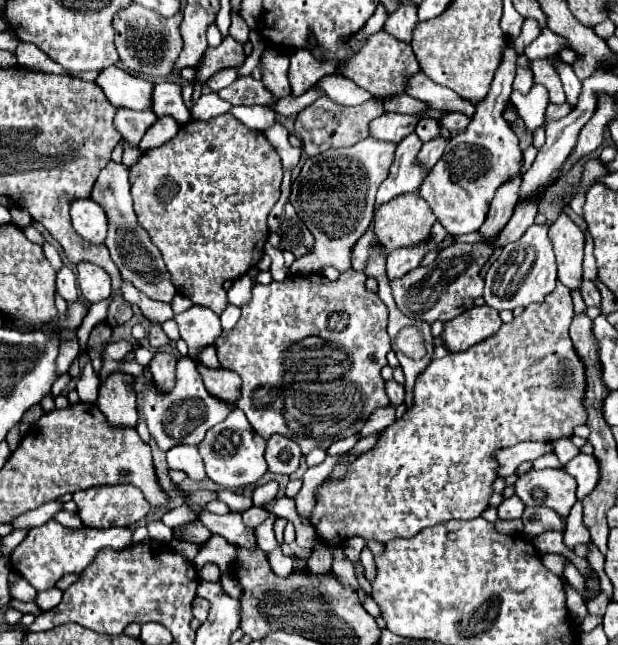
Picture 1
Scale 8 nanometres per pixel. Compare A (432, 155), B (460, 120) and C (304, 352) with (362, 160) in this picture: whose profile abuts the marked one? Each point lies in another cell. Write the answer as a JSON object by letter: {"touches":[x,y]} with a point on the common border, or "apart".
{"A":"apart","B":"apart","C":{"touches":[306,273]}}

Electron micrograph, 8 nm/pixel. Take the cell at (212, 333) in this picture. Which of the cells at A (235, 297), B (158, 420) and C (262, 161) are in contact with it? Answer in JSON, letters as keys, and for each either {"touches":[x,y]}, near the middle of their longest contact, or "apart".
{"A":"apart","B":{"touches":[193,360]},"C":{"touches":[206,307]}}

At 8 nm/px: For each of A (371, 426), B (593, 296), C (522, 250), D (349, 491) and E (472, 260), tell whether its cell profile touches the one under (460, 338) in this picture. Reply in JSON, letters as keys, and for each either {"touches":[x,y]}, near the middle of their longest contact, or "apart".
{"A":"apart","B":"apart","C":{"touches":[492,307]},"D":{"touches":[477,343]},"E":{"touches":[459,314]}}

